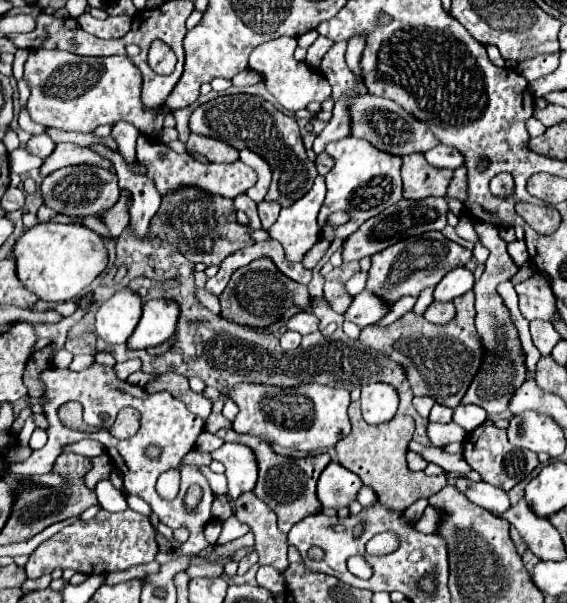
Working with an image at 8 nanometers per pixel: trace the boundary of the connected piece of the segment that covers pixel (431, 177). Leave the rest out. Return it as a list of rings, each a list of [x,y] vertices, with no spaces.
[[[408,154],[402,158],[402,180],[404,196],[410,200],[422,200],[428,196],[446,196],[446,188],[452,180],[454,170],[434,168],[426,162],[424,154]]]

